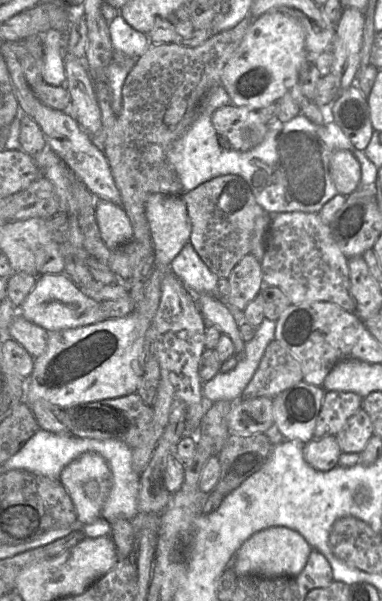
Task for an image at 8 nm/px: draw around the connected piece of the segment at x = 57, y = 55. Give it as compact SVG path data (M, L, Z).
M50 29L43 34L44 63L42 79L52 86L64 86L66 81L62 38L62 32L55 29Z

